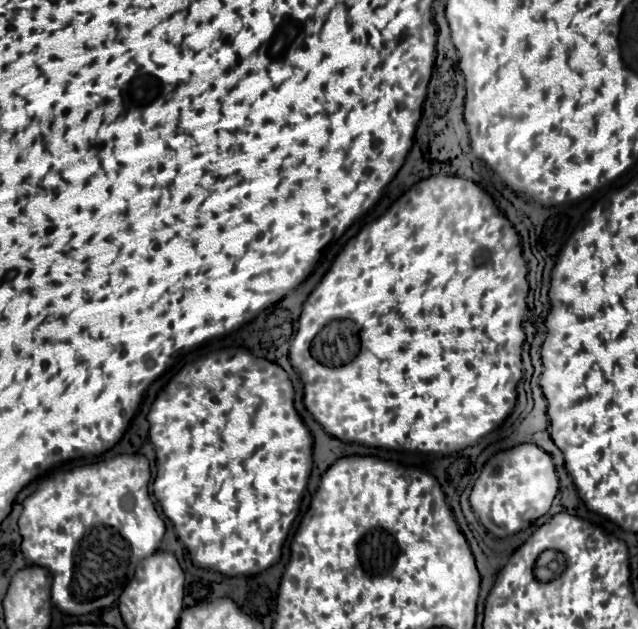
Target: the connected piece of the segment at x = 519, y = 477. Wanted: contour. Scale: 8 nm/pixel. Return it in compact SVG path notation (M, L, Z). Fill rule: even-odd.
M522 443L512 449L492 455L482 467L476 479L470 505L480 523L496 537L506 537L528 527L536 517L548 513L552 499L558 491L558 477L554 471L552 457L532 443Z

